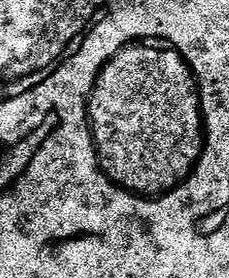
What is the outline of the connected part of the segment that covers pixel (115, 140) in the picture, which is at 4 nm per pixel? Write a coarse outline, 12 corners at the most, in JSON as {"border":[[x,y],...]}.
{"border":[[120,50],[89,97],[102,172],[177,189],[205,151],[185,57]]}

